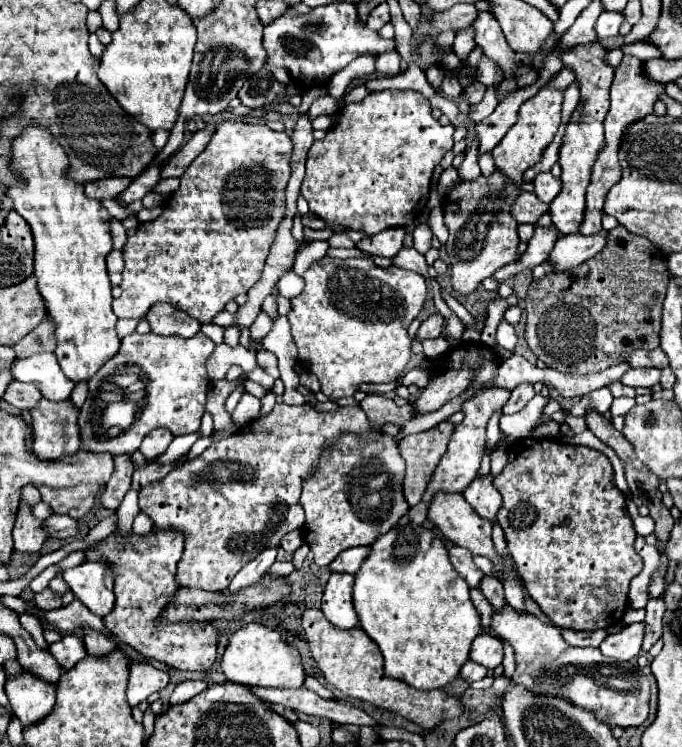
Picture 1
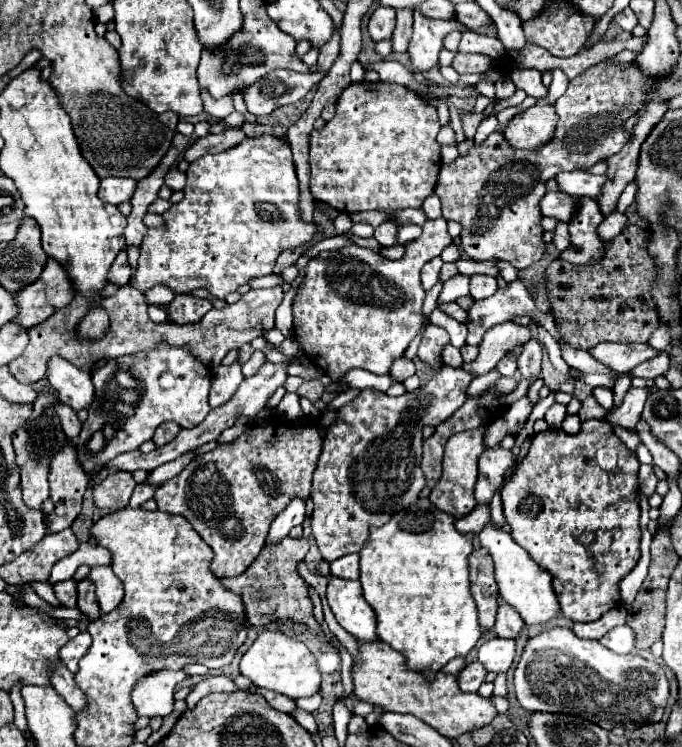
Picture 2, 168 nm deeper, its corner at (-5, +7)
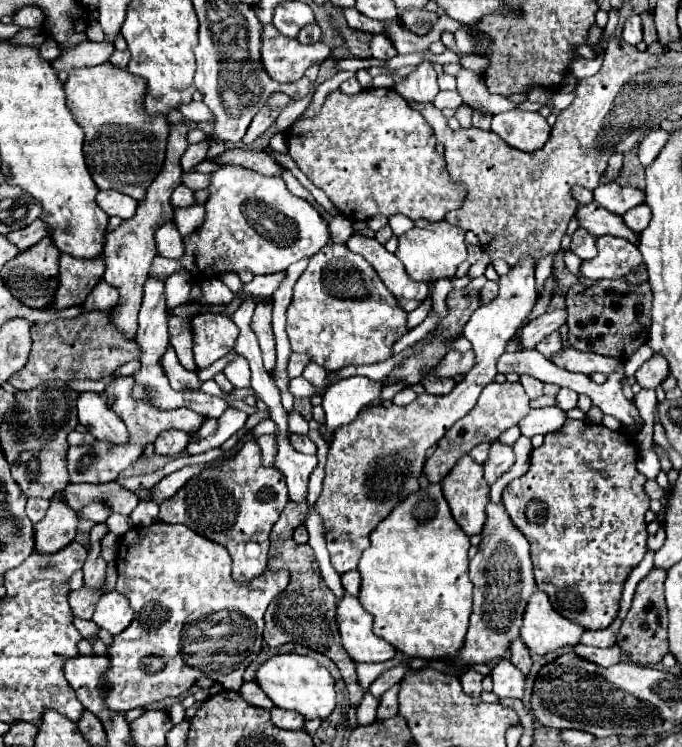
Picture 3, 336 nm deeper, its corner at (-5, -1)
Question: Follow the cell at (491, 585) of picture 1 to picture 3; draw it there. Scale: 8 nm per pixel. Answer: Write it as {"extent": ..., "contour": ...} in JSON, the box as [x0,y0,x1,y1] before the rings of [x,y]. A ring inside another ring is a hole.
{"extent":[510,640,532,676],"contour":[[[516,640],[514,646],[510,646],[510,652],[512,652],[510,662],[526,676],[526,674],[530,672],[530,668],[532,668],[532,660],[530,660],[530,654],[528,654],[528,650],[524,648],[522,640]]]}

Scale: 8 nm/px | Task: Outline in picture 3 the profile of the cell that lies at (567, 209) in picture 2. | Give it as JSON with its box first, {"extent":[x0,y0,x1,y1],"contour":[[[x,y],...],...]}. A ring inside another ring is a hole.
{"extent":[576,202,640,246],"contour":[[[592,202],[588,206],[580,206],[576,212],[576,218],[582,228],[586,228],[594,236],[620,236],[626,238],[630,244],[638,246],[640,244],[640,234],[630,230],[622,216],[606,210],[598,202]]]}

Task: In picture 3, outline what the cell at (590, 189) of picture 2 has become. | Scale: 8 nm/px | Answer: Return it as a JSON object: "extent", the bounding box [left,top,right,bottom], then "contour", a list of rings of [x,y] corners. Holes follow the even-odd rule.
{"extent":[594,182,646,214],"contour":[[[616,182],[598,186],[594,190],[594,200],[600,202],[604,208],[610,208],[610,212],[626,214],[630,208],[642,204],[646,200],[646,194],[640,188],[634,186],[620,186]]]}

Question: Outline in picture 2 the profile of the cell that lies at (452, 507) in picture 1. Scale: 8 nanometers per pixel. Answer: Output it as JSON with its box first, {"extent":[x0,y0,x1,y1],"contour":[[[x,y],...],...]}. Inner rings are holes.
{"extent":[476,524,560,624],"contour":[[[486,524],[478,534],[476,534],[480,546],[484,550],[490,552],[492,562],[494,562],[494,578],[498,584],[498,590],[502,594],[502,598],[512,604],[522,620],[526,620],[526,624],[542,624],[546,620],[550,620],[554,614],[560,612],[556,594],[552,590],[552,576],[548,572],[544,572],[532,558],[530,554],[518,546],[514,542],[514,538],[510,536],[508,530],[504,528],[496,528],[494,524]]]}

